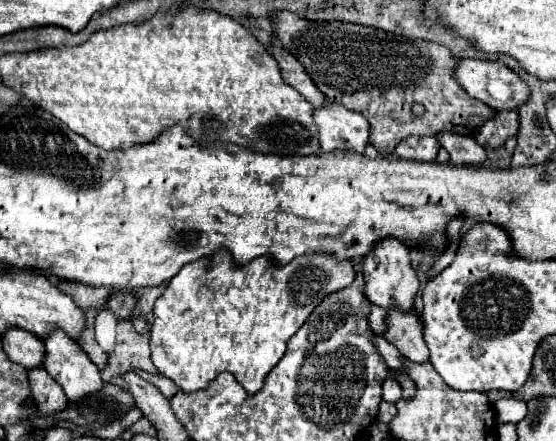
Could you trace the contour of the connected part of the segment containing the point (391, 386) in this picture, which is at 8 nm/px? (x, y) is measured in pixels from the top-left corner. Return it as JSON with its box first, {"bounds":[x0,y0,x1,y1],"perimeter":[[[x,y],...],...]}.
{"bounds":[382,374,402,404],"perimeter":[[[392,374],[384,380],[382,390],[384,390],[384,400],[390,402],[390,404],[396,404],[396,402],[402,398],[402,388],[400,388],[398,380],[396,380]]]}

